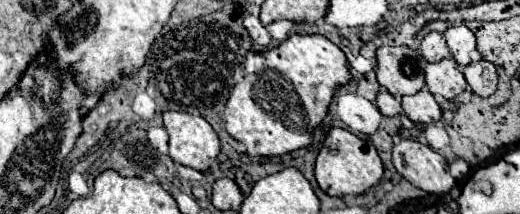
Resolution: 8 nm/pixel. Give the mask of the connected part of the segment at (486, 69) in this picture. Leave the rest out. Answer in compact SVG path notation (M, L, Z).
M478 61L478 63L470 63L462 69L468 85L472 87L472 91L480 97L490 97L496 91L498 85L498 73L496 67L490 61Z

